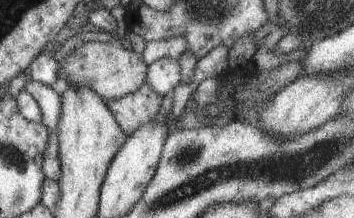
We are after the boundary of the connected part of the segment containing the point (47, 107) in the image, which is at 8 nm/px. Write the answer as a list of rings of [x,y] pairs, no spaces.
[[[30,80],[24,87],[33,95],[41,108],[41,123],[47,129],[55,130],[61,117],[61,107],[63,107],[61,97],[49,85],[44,85]]]

